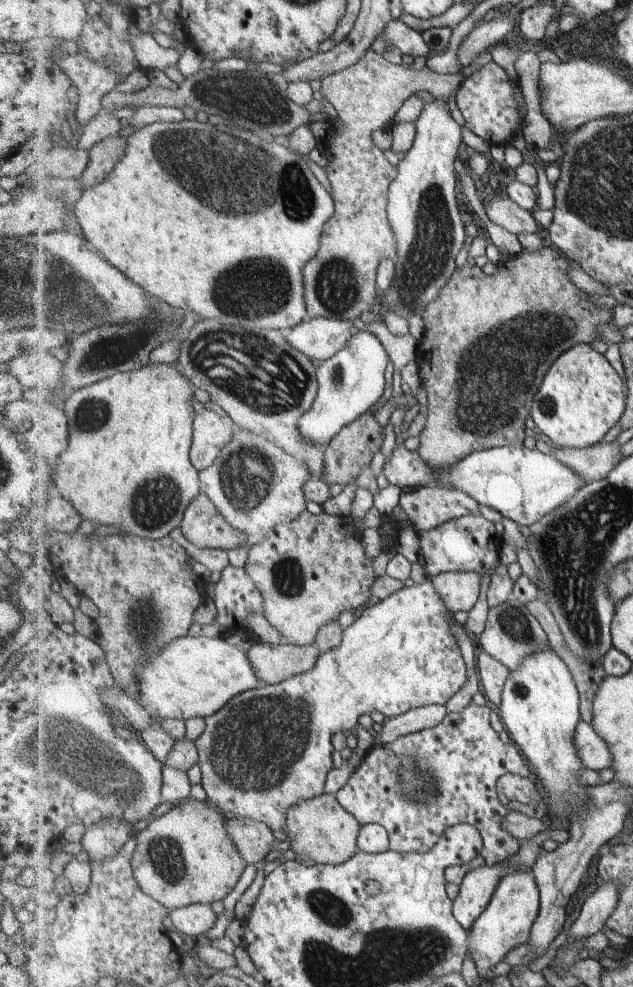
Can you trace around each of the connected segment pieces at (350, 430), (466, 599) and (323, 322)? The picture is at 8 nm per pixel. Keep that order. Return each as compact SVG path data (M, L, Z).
M367 412L357 418L354 423L348 424L325 448L326 480L329 484L341 483L347 485L353 483L355 478L361 474L361 470L371 464L376 450L381 450L385 438L383 438L384 425L377 416L377 412Z
M441 573L432 578L432 583L450 613L469 612L479 600L480 574Z
M317 317L285 331L286 339L313 360L326 361L364 329L358 321Z

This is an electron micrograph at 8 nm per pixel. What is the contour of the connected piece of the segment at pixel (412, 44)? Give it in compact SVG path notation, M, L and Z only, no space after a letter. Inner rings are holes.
M397 19L391 21L381 37L385 41L385 46L388 44L398 48L401 54L410 54L412 57L424 56L429 57L431 50L421 32L409 28L405 22Z

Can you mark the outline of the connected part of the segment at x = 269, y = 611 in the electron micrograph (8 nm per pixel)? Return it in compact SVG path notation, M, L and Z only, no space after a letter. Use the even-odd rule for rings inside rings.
M304 510L297 520L278 524L266 539L256 544L249 552L245 566L257 588L263 593L266 604L266 620L291 645L313 645L323 625L339 620L343 610L359 610L371 600L375 586L373 559L367 556L363 542L359 540L353 518L321 512L319 515Z

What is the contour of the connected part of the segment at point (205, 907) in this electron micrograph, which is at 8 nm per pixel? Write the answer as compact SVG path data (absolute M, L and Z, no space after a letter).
M193 904L187 907L170 910L169 916L176 932L194 936L202 941L207 930L217 922L217 914L211 904Z

